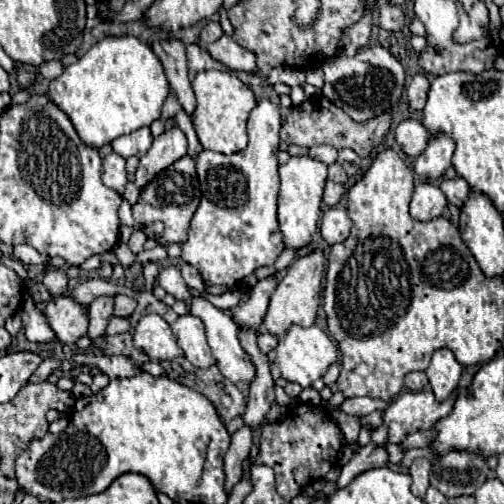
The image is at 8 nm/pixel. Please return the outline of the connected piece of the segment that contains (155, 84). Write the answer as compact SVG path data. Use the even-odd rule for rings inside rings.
M107 36L99 40L85 56L75 64L67 66L63 74L49 84L49 98L71 118L77 134L83 142L93 148L113 142L117 136L131 134L143 126L149 126L153 120L161 118L161 108L169 96L169 82L163 76L163 66L159 56L135 36Z

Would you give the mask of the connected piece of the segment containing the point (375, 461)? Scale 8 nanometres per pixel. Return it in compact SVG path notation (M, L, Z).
M369 442L367 446L363 446L343 468L341 468L341 476L337 480L337 488L347 486L357 474L369 470L369 468L377 468L377 466L385 466L389 460L385 444L377 446L375 442Z

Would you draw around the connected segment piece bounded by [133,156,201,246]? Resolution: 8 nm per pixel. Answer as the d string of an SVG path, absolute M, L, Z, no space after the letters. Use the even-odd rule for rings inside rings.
M183 156L181 160L177 160L175 164L165 168L161 174L157 174L147 184L147 188L139 196L139 202L133 206L133 218L135 218L135 222L141 222L141 224L155 222L155 220L163 222L165 230L163 230L161 238L157 240L159 244L163 244L163 246L167 246L171 242L183 244L187 240L191 216L199 206L199 198L201 198L201 192L199 192L199 182L197 182L197 174L195 174L195 160L191 156Z

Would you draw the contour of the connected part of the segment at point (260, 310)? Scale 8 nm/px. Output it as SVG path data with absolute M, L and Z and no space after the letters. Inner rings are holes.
M275 274L267 276L265 280L259 280L249 292L243 294L241 302L235 306L235 310L231 308L231 316L239 326L247 326L247 328L259 328L263 322L263 316L267 312L269 306L269 298L277 288L277 278Z

